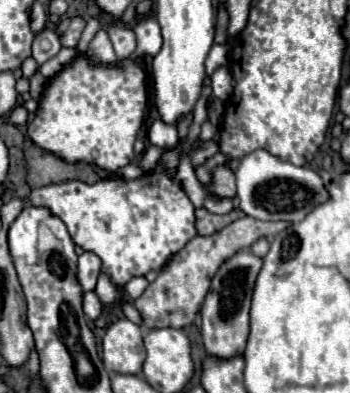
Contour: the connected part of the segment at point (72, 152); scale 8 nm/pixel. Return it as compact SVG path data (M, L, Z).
M79 55L55 79L49 81L39 101L39 113L27 127L27 135L35 145L63 157L65 161L85 161L91 165L101 165L107 171L115 173L117 169L129 165L135 157L133 143L143 123L145 107L147 107L147 87L145 87L145 73L141 67L137 67L133 61L123 61L123 67L117 65L99 67L85 55Z

